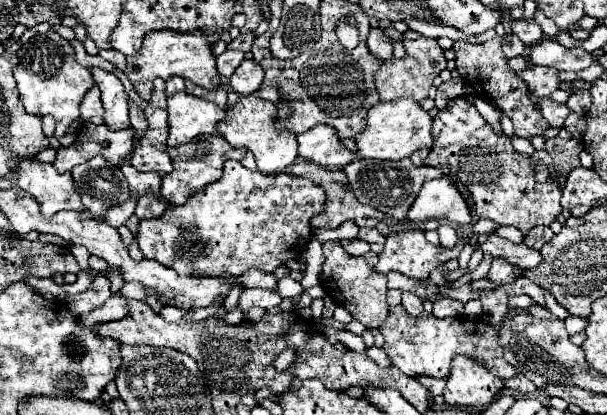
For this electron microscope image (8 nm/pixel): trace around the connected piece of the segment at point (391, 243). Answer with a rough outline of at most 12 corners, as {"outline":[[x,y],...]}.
{"outline":[[425,230],[391,232],[375,270],[423,280],[453,254]]}

